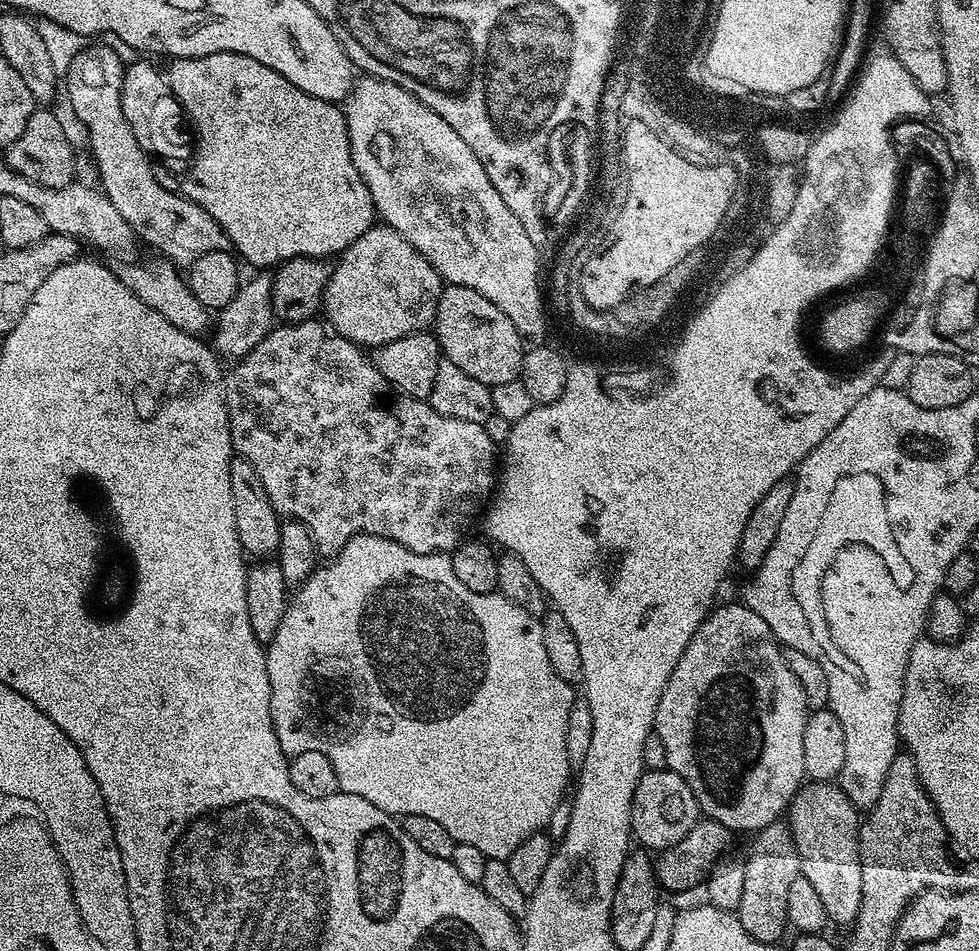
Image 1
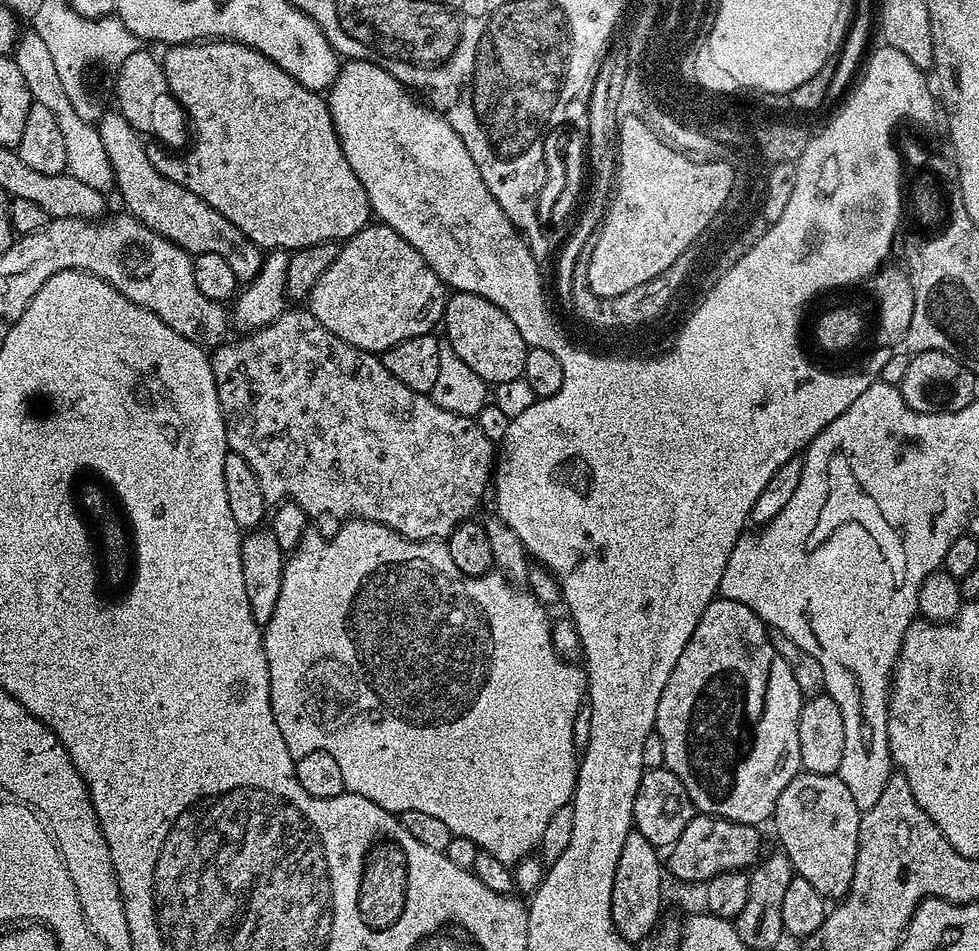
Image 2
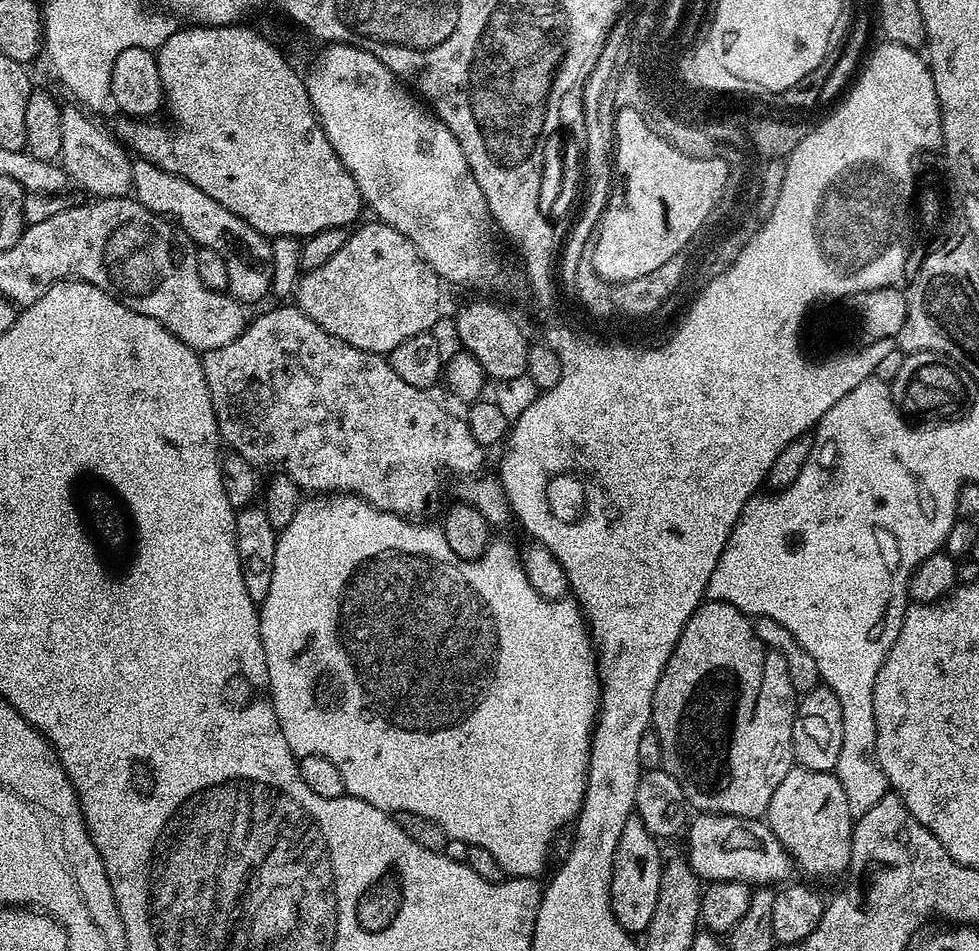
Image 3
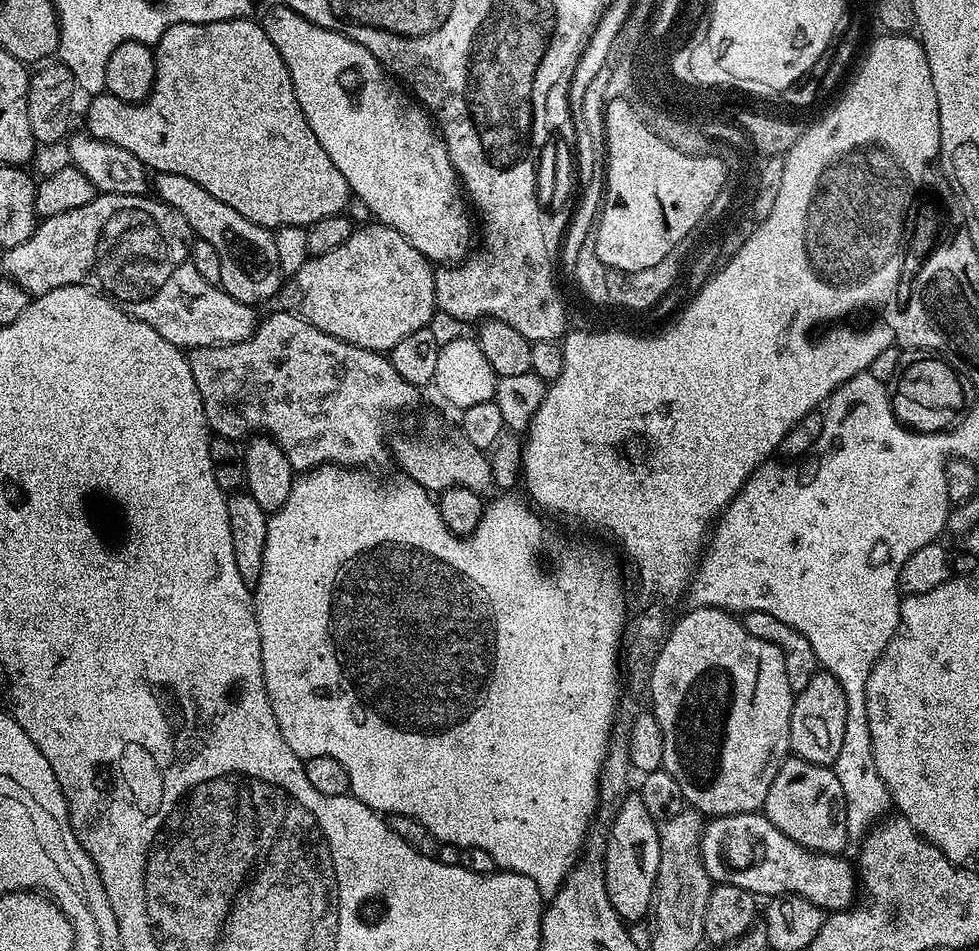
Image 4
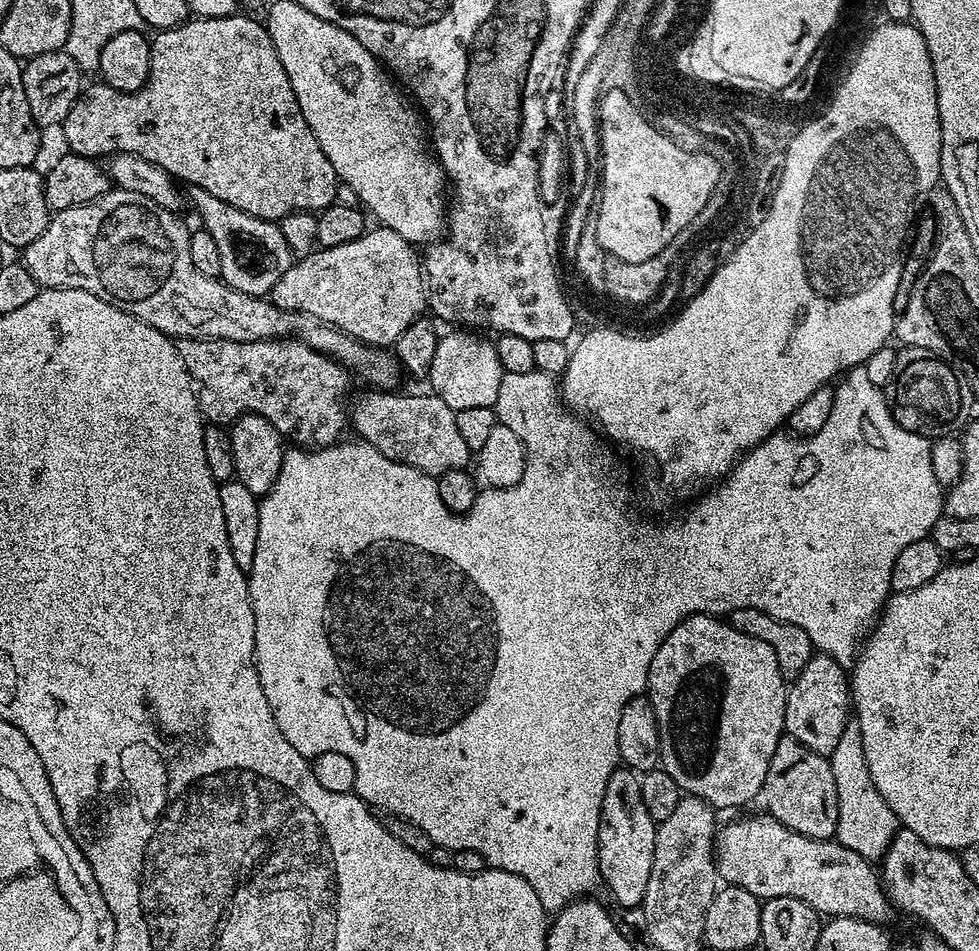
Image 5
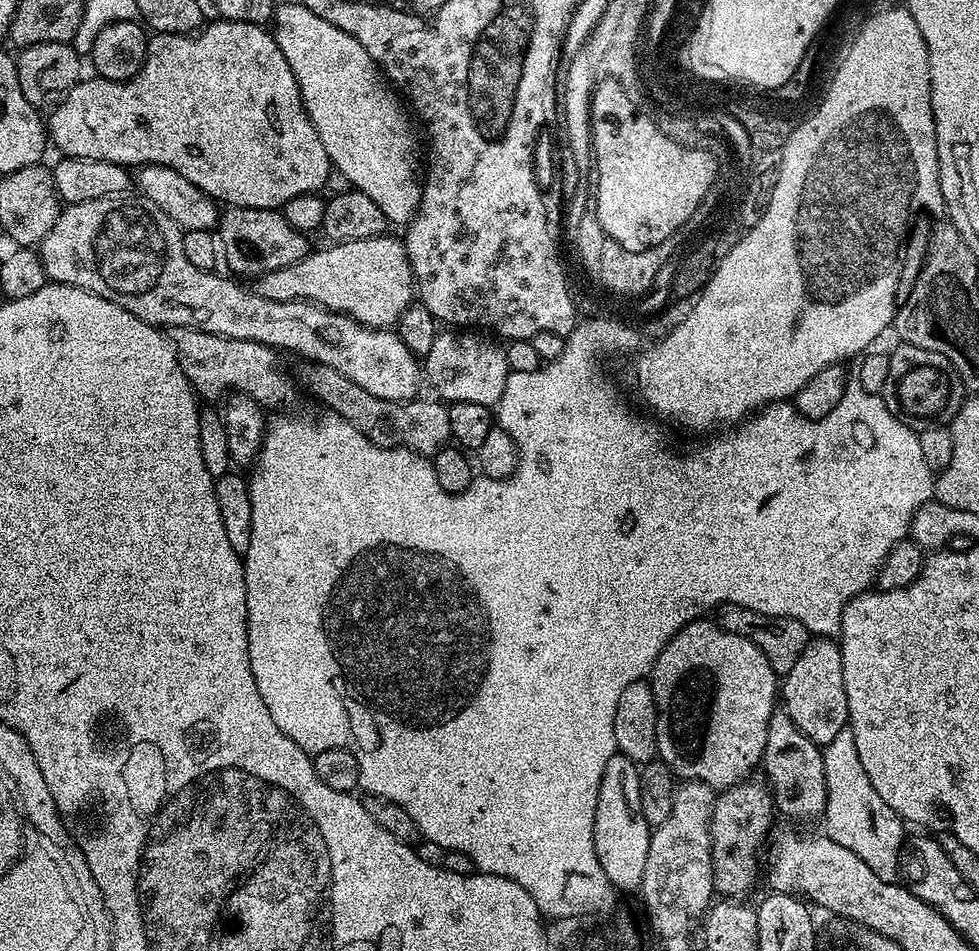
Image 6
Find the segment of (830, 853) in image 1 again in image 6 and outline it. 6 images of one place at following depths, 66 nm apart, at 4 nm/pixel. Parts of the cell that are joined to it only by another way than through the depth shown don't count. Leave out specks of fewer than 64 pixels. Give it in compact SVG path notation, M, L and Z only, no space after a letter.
M783 710L773 712L770 718L770 730L766 736L766 750L762 769L768 777L766 783L776 802L776 809L781 817L789 816L792 820L812 820L823 817L827 806L827 784L824 773L824 753L821 745L810 742L798 726Z

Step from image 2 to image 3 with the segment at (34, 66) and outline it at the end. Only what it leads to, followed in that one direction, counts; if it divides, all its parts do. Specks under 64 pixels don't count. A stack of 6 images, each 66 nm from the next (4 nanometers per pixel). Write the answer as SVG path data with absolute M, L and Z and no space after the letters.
M64 106L60 109L62 150L58 160L64 173L73 185L77 184L82 191L89 192L89 197L97 200L128 196L132 192L133 157L111 131L103 132L90 117L83 116L84 112L79 107L76 108Z

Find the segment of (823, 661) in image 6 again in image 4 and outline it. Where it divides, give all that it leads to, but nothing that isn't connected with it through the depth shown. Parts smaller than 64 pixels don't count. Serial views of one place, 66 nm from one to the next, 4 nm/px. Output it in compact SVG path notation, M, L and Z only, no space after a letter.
M817 670L806 690L795 693L790 714L791 751L811 764L835 765L838 750L842 750L842 738L846 735L846 694L838 686L834 674Z

